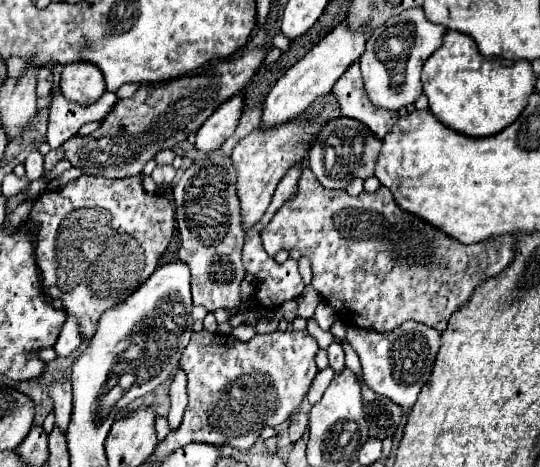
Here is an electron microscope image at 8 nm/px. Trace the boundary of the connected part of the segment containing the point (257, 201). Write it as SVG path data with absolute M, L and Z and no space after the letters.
M330 92L328 96L320 96L320 100L316 100L316 104L312 104L312 108L308 108L308 112L304 112L304 116L300 116L300 120L292 120L292 124L284 124L284 128L272 128L272 132L260 132L254 130L250 132L244 140L240 140L232 152L232 160L238 172L238 198L242 204L242 216L244 216L244 228L252 228L262 214L266 212L272 196L274 196L274 188L276 184L282 180L284 172L298 162L304 162L304 154L308 150L310 140L314 138L314 134L320 132L320 128L326 124L326 120L334 120L338 118L340 112L340 104L336 100L336 96Z

